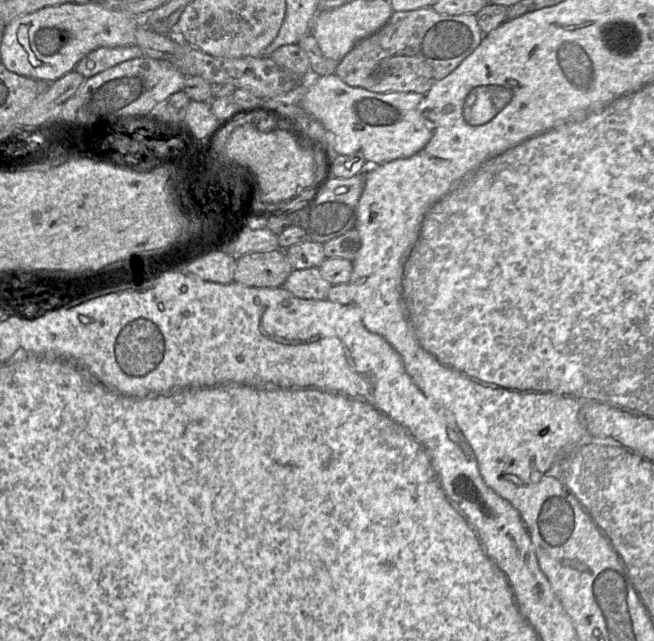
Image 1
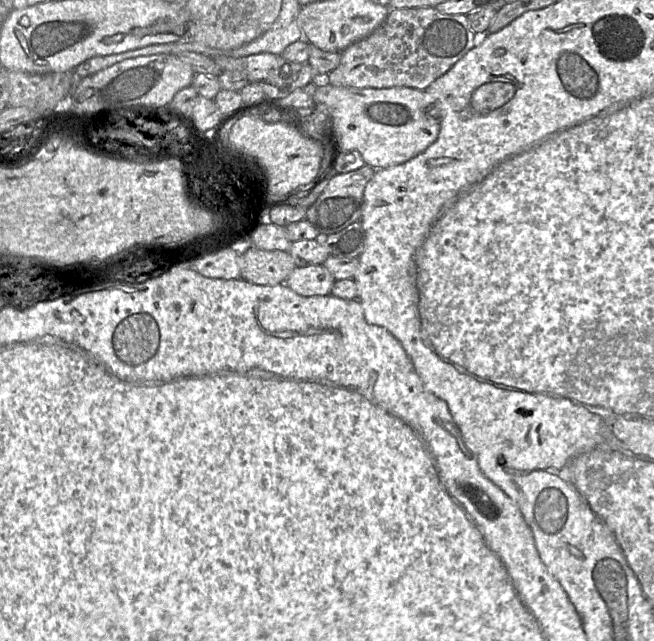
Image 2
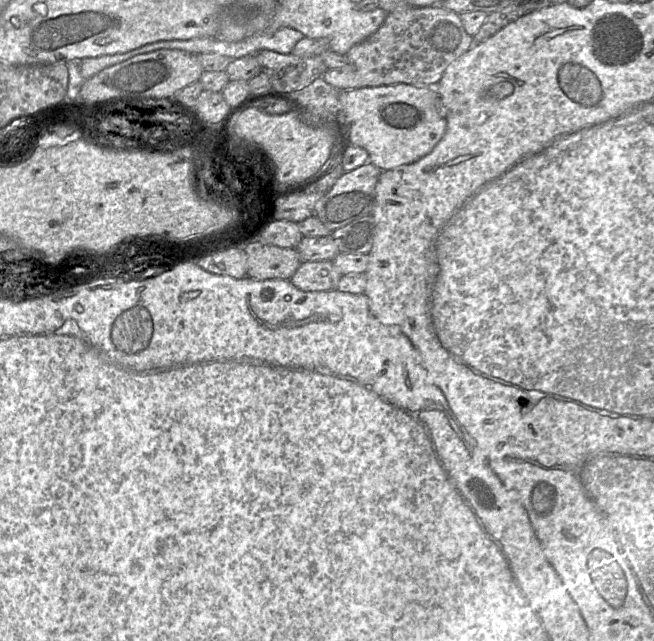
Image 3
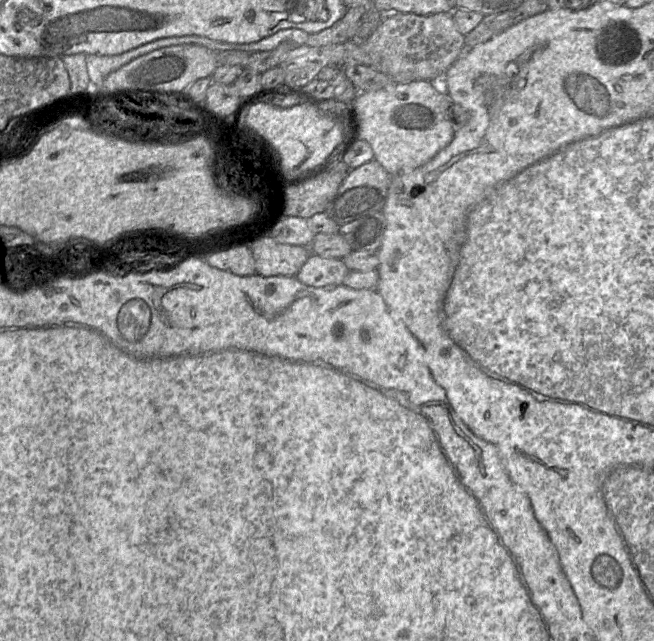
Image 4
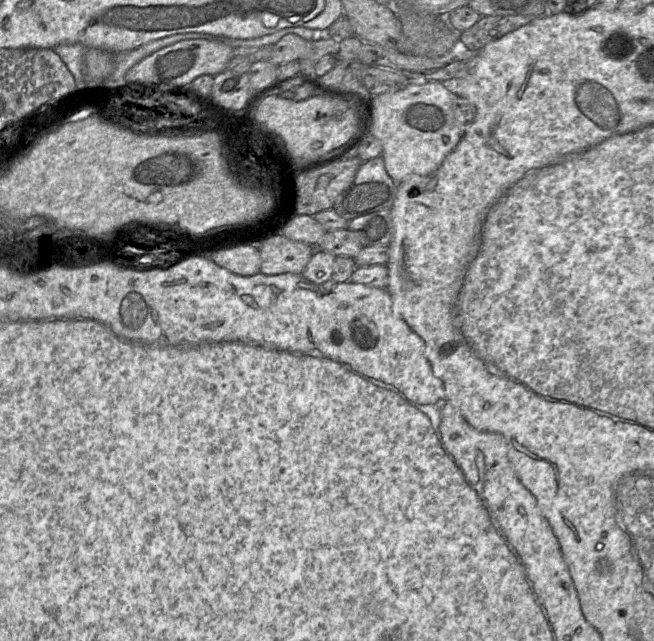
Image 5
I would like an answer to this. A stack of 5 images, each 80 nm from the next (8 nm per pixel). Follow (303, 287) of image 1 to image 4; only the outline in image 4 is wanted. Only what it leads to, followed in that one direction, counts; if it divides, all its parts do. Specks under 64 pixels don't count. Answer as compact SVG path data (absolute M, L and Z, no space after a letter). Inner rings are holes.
M310 254L296 278L311 287L337 287L343 283L349 272L342 259L323 258Z

